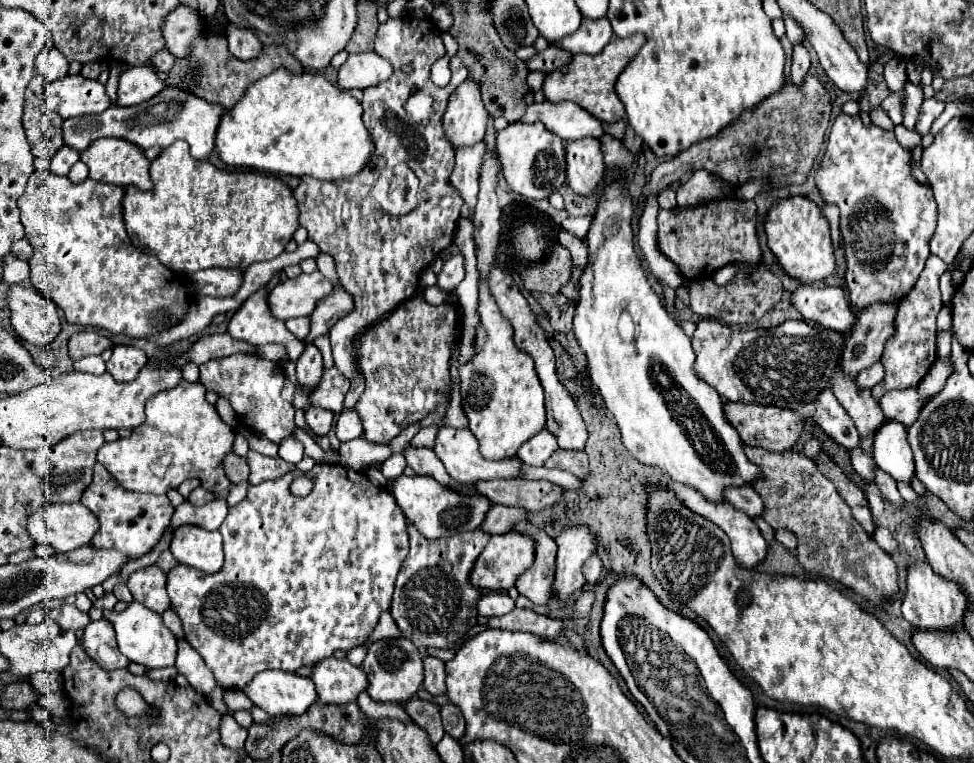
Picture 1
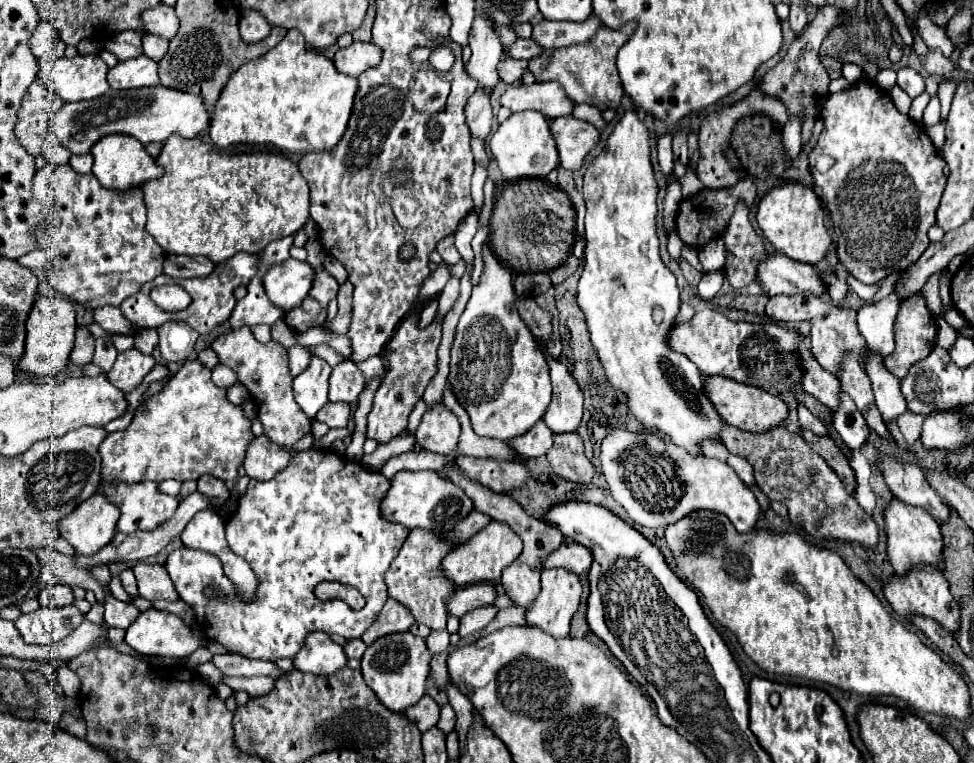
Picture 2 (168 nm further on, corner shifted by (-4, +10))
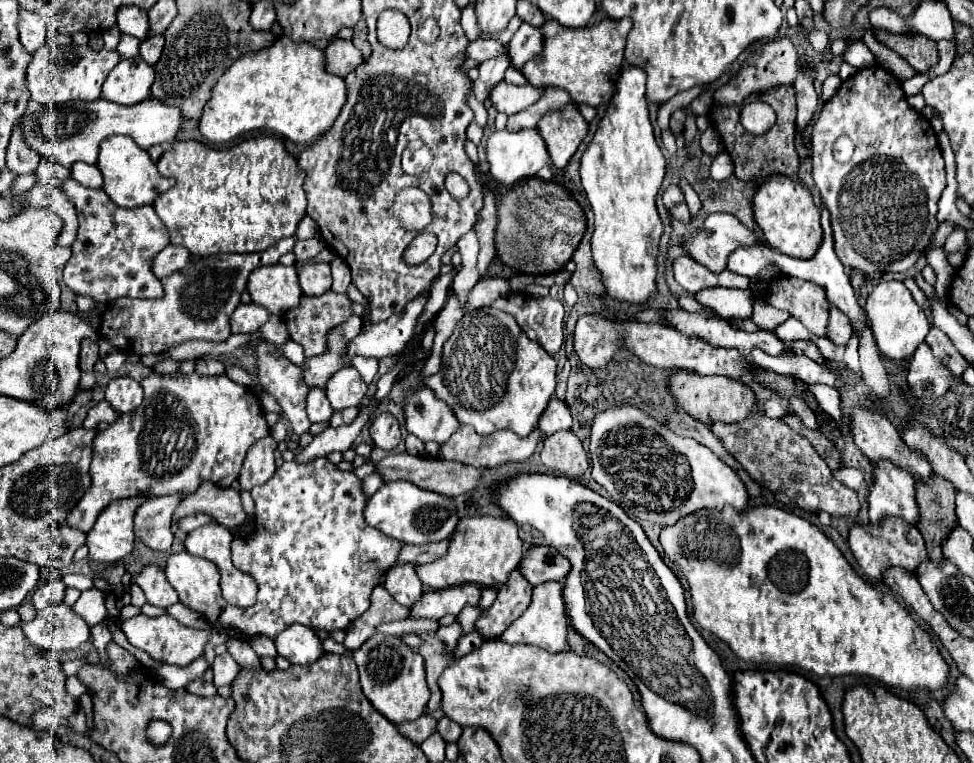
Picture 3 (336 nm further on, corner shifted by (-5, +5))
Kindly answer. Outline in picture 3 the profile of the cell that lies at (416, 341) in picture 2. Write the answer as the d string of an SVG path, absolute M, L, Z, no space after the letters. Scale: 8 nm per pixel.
M381 412L375 416L375 420L369 426L369 434L375 442L375 446L383 450L393 450L401 442L401 426L397 418L389 412Z

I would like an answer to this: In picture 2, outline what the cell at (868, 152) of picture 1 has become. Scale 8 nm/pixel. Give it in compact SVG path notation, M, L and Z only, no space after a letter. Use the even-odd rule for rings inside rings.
M866 79L864 81L856 81L848 89L840 91L840 93L828 95L828 101L824 103L824 113L820 113L820 115L822 115L822 121L824 121L824 129L822 129L818 141L816 141L816 147L810 153L812 179L814 179L814 185L820 189L820 199L830 209L830 219L832 219L832 227L834 227L836 241L838 241L838 259L840 259L840 263L848 269L848 273L852 273L852 277L856 277L858 281L862 281L866 285L872 285L872 283L878 283L878 281L886 279L890 273L900 273L900 271L908 269L928 249L928 245L930 245L930 241L928 241L928 229L936 223L936 209L938 209L940 197L944 193L944 181L946 181L944 167L946 167L946 161L938 155L938 151L932 145L932 141L926 135L926 131L914 119L910 119L908 115L902 115L894 107L894 103L890 99L890 93L884 91L884 89L880 89L874 81L866 81ZM820 155L834 157L834 165L830 169L826 169L826 171L818 171L816 169L816 159Z

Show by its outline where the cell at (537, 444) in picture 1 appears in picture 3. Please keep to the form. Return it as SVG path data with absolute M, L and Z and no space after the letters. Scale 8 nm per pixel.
M461 426L453 438L449 438L449 442L445 442L441 446L441 454L437 458L441 460L457 460L475 468L495 468L495 466L503 466L509 462L525 462L533 456L537 444L543 440L543 432L537 428L533 430L529 436L519 438L517 434L509 432L509 430L497 430L489 436L479 436L471 426Z

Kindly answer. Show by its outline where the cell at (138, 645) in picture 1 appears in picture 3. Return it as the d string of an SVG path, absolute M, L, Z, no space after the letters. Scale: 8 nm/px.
M139 614L131 620L125 620L121 624L129 644L133 644L135 648L147 652L153 660L163 662L163 664L173 664L173 666L187 666L189 662L193 662L195 658L205 654L205 646L211 640L211 630L197 630L197 628L189 628L179 624L175 618L163 614L159 618L149 618L145 614Z

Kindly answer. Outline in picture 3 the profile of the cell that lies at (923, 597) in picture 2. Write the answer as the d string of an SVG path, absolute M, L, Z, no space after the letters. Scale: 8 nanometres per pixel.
M885 522L885 528L873 524L853 526L849 534L849 546L863 572L877 584L883 582L881 574L885 574L885 570L889 568L903 568L905 572L917 576L917 566L921 566L929 558L923 536L919 534L919 530L909 530L905 522Z

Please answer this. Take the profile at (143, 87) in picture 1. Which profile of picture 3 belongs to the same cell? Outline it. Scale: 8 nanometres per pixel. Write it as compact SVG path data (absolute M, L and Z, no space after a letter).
M121 60L107 76L103 84L101 98L117 104L137 104L151 96L151 86L155 82L153 66L135 60Z

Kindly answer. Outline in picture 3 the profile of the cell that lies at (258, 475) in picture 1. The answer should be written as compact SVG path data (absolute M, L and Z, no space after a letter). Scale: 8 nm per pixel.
M267 436L257 440L245 456L241 474L239 474L239 484L243 490L251 490L253 486L261 486L265 484L273 472L275 472L275 450L277 450L277 442Z

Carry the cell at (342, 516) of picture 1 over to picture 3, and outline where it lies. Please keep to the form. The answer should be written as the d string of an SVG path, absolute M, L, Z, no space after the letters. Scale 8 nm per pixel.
M315 458L303 464L283 462L269 482L251 490L251 496L255 502L255 530L245 538L233 538L231 550L233 564L239 570L253 574L257 580L257 604L249 610L237 610L235 606L229 606L221 596L219 568L205 558L191 556L189 552L171 554L165 566L167 580L177 590L179 602L199 612L215 630L237 630L245 638L267 636L275 640L275 636L291 624L303 624L323 632L347 630L355 618L369 610L371 592L383 584L385 572L393 566L393 562L397 562L403 546L365 522L363 512L367 506L367 496L363 492L363 480L353 472L339 470L327 458Z

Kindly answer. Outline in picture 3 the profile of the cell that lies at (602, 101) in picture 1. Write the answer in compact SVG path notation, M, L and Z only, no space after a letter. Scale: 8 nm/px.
M609 18L601 20L595 26L585 26L585 28L565 28L555 20L547 20L541 26L543 34L545 34L545 50L541 56L531 58L529 62L523 64L521 72L527 78L529 84L537 86L537 88L545 88L545 86L557 86L563 88L571 94L571 98L579 104L589 104L593 108L597 106L605 106L611 102L611 98L615 96L615 78L619 76L621 68L623 68L623 48L625 48L625 38L631 30L631 22L627 18L623 18L621 22L613 22Z

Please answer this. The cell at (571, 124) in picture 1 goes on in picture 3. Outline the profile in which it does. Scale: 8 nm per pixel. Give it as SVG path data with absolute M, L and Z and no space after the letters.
M503 80L503 82L499 82L491 90L489 98L491 98L491 102L493 102L493 106L495 106L497 112L513 116L513 114L519 114L525 108L533 106L543 94L545 94L545 88L535 88L531 84L513 86L513 84L507 84Z

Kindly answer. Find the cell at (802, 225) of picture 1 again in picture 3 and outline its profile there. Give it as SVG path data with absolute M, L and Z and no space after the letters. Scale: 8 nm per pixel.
M769 178L769 182L763 182L755 192L753 214L763 238L773 250L801 260L813 258L813 254L817 254L823 242L823 230L819 224L821 214L811 192L801 182L791 178Z

